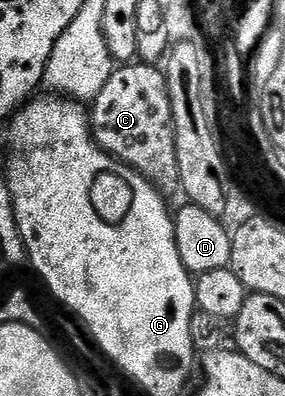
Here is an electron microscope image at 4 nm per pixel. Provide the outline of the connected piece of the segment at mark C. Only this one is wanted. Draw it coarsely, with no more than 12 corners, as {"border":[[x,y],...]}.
{"border":[[128,62],[90,102],[92,137],[180,188],[168,80]]}

